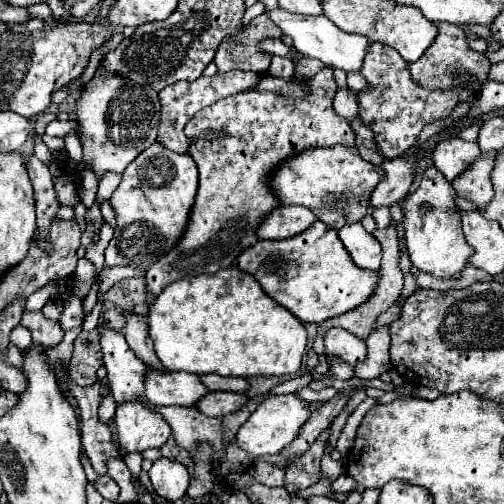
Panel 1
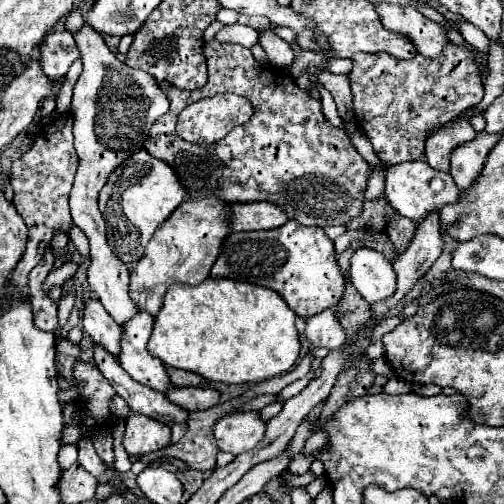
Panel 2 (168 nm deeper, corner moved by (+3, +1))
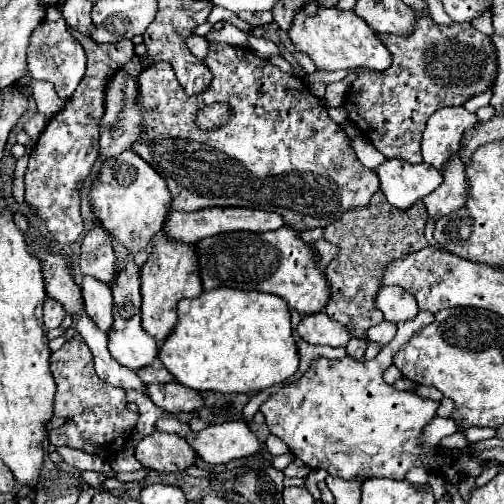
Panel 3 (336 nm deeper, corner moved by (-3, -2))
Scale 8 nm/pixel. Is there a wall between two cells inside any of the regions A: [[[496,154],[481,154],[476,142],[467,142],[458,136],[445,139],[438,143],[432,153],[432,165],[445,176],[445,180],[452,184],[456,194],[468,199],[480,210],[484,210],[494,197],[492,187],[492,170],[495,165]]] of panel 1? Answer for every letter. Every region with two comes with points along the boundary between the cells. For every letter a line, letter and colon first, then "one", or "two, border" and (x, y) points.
A: two, border (482, 154), (466, 169), (452, 184)

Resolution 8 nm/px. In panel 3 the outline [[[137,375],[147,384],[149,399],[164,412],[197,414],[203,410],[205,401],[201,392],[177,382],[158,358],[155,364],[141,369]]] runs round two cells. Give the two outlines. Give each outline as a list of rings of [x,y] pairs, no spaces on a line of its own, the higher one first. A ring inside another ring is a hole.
[[[156,358],[155,364],[149,366],[149,368],[141,369],[141,371],[137,372],[137,375],[139,375],[147,385],[177,382],[176,378],[172,373],[168,372],[168,369],[164,367],[164,364],[158,358]]]
[[[179,382],[147,385],[149,399],[164,412],[173,414],[197,414],[204,408],[204,398],[201,392],[190,389]]]

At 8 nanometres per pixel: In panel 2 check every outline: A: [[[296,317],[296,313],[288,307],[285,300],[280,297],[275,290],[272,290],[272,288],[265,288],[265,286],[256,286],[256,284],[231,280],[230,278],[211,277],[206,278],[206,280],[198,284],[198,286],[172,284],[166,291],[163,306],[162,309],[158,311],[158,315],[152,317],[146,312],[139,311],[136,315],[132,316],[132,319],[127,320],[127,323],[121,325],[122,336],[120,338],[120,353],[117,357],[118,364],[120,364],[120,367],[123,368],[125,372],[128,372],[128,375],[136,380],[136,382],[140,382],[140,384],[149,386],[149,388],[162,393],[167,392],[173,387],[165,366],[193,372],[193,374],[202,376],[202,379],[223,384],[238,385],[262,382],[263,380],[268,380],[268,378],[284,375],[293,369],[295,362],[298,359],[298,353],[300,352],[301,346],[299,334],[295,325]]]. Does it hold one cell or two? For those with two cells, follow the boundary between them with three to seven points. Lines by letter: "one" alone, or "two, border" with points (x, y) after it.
A: two, border (155, 317), (146, 347), (165, 365)

